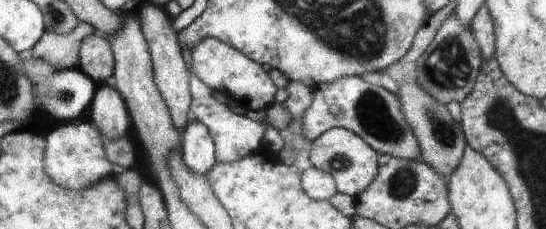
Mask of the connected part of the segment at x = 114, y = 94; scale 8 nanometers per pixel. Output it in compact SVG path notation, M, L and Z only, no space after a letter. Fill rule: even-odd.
M108 81L98 85L90 106L91 122L99 128L101 136L106 135L113 139L128 132L132 120L126 109L124 97L114 83Z

